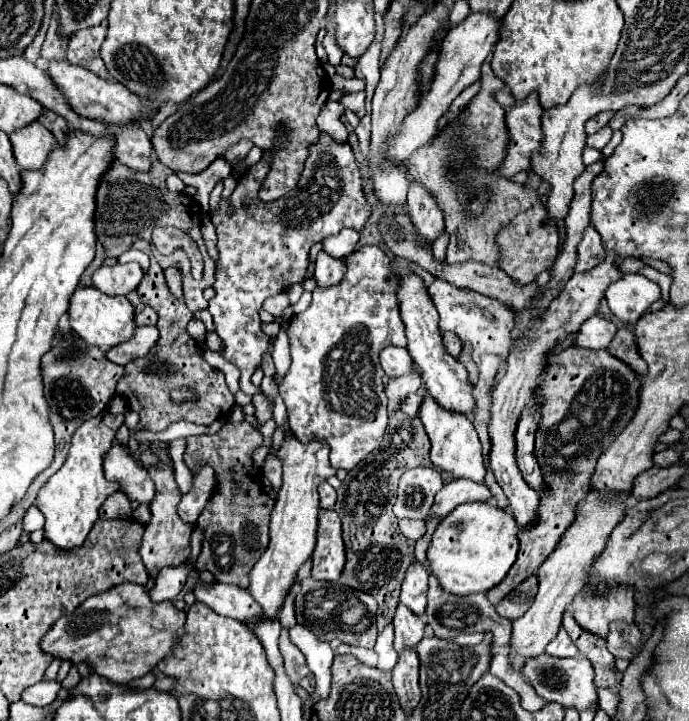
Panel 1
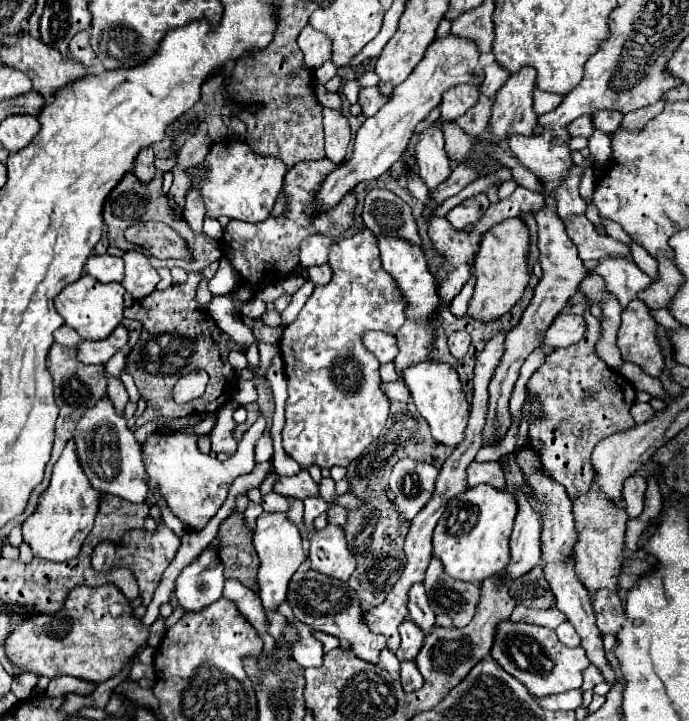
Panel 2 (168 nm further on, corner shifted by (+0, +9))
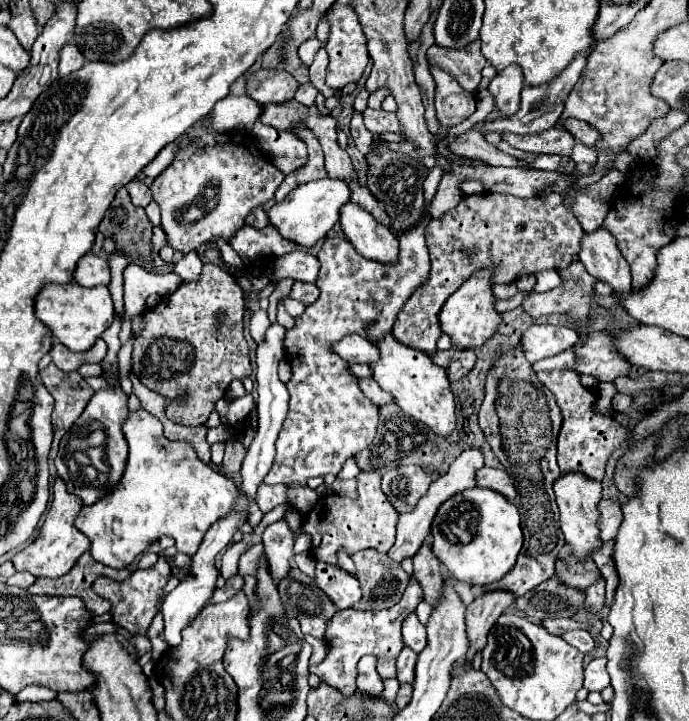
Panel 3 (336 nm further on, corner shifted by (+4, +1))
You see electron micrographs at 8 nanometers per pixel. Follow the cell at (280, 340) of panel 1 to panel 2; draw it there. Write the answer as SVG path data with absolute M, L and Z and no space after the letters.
M260 415L258 421L246 431L242 441L238 443L238 451L226 459L218 461L212 455L204 455L198 449L198 435L186 435L186 433L152 433L142 443L142 461L146 469L146 483L148 483L148 497L146 505L158 505L156 493L160 491L160 497L164 499L166 507L188 527L188 531L202 531L206 523L216 515L216 511L224 505L228 497L228 489L234 483L236 477L246 475L254 469L252 461L252 445L256 443L256 437L266 429L266 417Z

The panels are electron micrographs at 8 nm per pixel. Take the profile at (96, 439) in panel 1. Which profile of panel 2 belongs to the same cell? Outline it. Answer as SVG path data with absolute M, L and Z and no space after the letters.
M68 441L60 459L54 463L50 487L40 497L40 503L34 515L30 515L22 527L24 543L30 545L32 555L48 561L74 559L80 553L84 539L94 527L94 517L98 513L96 497L98 493L92 489L88 477L84 477L84 471L76 461L74 441Z

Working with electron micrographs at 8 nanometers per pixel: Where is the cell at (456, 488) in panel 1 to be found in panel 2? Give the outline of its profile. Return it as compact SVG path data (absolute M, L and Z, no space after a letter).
M472 461L472 465L468 465L468 485L480 485L480 483L488 483L492 487L506 487L506 473L504 467L500 463L478 463Z

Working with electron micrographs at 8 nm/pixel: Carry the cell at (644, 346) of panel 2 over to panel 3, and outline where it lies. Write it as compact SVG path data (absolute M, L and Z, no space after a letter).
M594 331L588 341L576 345L576 371L590 373L600 381L612 381L620 375L630 373L630 363L614 345L614 335L610 331Z

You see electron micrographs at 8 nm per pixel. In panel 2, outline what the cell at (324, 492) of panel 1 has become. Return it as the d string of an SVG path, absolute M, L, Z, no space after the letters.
M300 471L300 475L294 475L294 477L276 477L274 493L284 497L306 499L306 497L318 495L318 483L314 483L308 471Z

